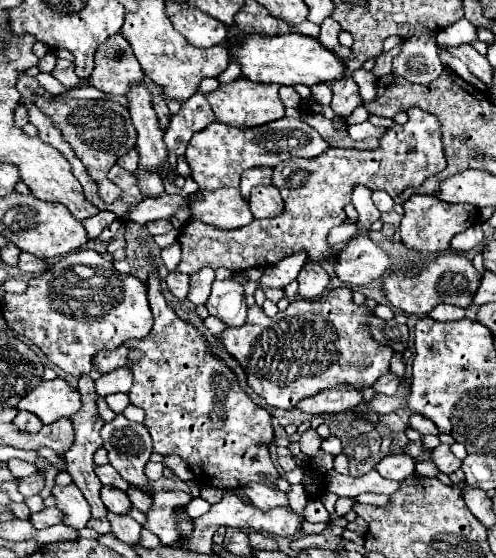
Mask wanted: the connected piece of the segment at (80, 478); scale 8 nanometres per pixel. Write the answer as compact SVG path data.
M86 374L86 376L80 376L80 380L78 380L78 390L82 392L82 410L78 412L78 414L74 414L72 416L72 420L74 420L74 430L76 430L76 440L74 440L74 444L72 444L72 448L68 450L68 454L64 456L66 458L66 472L74 478L74 484L82 490L82 494L86 496L86 500L88 500L88 504L92 506L92 518L106 518L106 514L108 514L108 508L102 504L102 500L100 500L100 488L102 488L102 482L98 480L98 476L94 474L94 460L92 460L92 456L94 456L94 452L98 450L98 448L102 448L102 436L100 436L100 430L104 428L104 420L100 418L100 414L98 414L98 410L96 410L96 402L98 402L98 392L96 392L96 384L94 384L94 380Z

